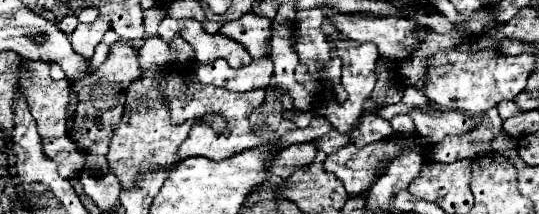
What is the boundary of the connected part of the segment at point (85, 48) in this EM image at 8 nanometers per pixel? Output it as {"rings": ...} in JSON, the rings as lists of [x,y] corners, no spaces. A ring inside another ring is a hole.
{"rings":[[[98,17],[90,25],[78,25],[78,29],[70,35],[70,43],[76,53],[80,53],[84,59],[90,59],[94,55],[96,45],[102,41],[104,33],[110,29],[108,17]]]}

